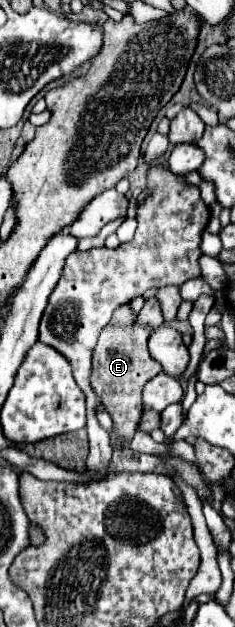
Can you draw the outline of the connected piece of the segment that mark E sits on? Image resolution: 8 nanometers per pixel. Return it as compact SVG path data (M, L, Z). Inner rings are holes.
M120 306L112 320L102 328L98 344L92 354L92 390L100 398L100 404L108 410L112 416L114 428L110 430L110 446L118 448L118 444L128 444L136 430L138 420L142 412L142 386L152 380L162 366L150 356L148 352L148 338L152 334L150 326L136 326L138 314L132 312L132 308Z

